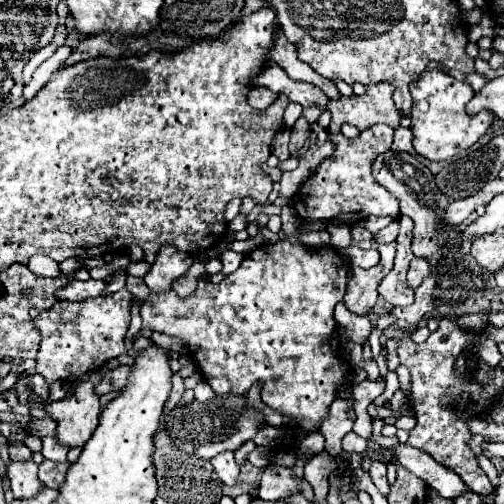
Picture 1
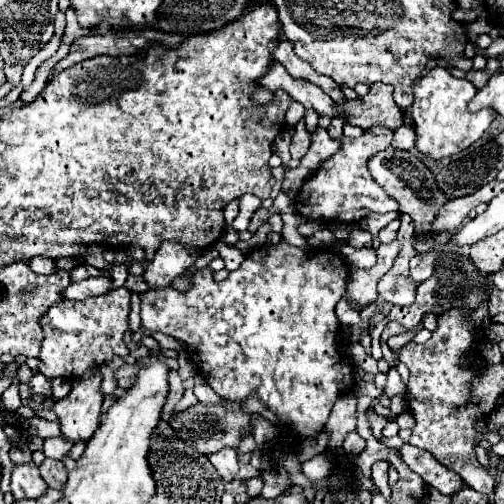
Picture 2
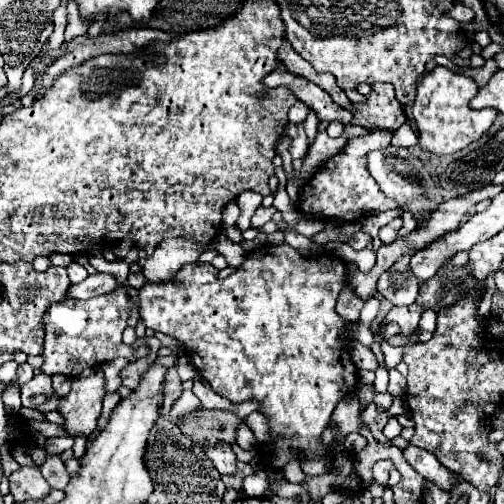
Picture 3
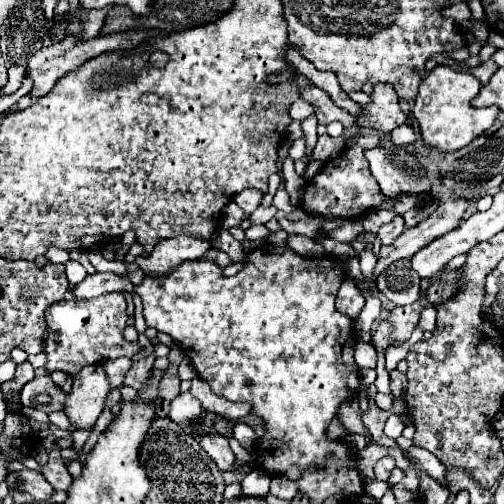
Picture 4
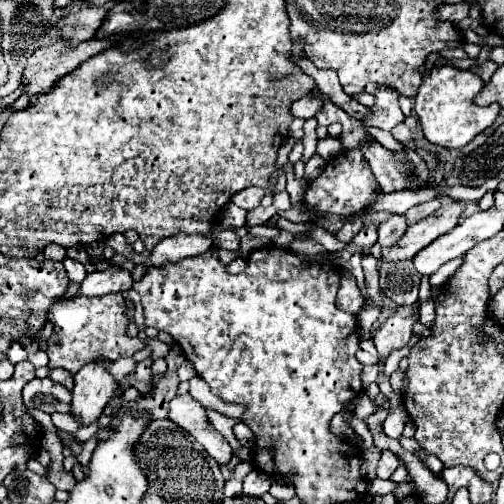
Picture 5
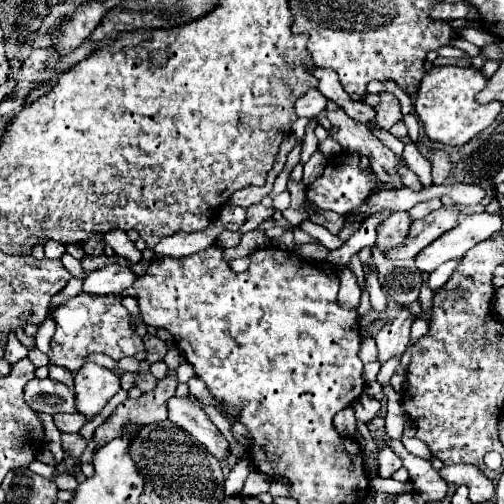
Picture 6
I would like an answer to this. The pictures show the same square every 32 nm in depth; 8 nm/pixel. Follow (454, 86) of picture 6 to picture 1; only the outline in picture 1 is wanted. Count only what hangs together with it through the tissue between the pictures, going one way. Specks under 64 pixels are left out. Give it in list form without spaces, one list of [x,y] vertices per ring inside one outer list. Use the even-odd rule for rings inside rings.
[[[438,68],[422,72],[422,76],[410,84],[412,94],[412,146],[416,154],[428,158],[428,160],[448,160],[454,154],[470,148],[476,144],[490,128],[494,116],[490,112],[480,112],[476,116],[466,114],[466,104],[474,96],[472,88],[466,82],[458,82],[452,76],[440,72]]]

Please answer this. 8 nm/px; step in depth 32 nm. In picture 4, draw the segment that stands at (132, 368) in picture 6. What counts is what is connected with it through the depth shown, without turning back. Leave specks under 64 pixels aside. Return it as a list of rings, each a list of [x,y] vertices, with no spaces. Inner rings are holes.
[[[116,358],[114,362],[106,362],[106,364],[102,364],[102,366],[104,366],[104,372],[106,372],[106,376],[108,376],[110,390],[114,390],[114,388],[120,388],[120,386],[122,386],[124,372],[132,366],[132,360],[130,360],[130,358]]]

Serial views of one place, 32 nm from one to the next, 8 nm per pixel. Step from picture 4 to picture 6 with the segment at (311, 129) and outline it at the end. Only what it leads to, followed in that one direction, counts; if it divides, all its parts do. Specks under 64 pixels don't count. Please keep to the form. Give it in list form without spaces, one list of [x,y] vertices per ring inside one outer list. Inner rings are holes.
[[[310,120],[308,126],[306,126],[306,136],[304,136],[304,140],[302,140],[302,158],[300,158],[302,164],[306,164],[308,158],[318,150],[318,140],[316,140],[316,136],[314,136],[316,124],[318,124],[316,120]]]

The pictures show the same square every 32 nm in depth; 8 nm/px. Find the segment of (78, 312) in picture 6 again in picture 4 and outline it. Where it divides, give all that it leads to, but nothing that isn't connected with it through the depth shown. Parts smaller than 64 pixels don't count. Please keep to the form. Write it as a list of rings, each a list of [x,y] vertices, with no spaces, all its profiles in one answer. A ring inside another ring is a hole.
[[[122,292],[104,294],[92,300],[62,300],[58,304],[52,304],[44,318],[48,328],[48,336],[44,340],[44,352],[48,360],[44,364],[44,370],[48,374],[60,370],[76,376],[88,364],[100,364],[106,360],[116,360],[120,356],[134,358],[134,354],[140,350],[138,342],[128,344],[122,336],[128,320],[126,298]]]

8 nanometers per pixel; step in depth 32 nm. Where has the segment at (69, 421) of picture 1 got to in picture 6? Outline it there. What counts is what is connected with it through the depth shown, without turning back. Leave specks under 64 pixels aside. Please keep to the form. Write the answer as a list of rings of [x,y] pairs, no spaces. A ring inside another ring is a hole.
[[[86,362],[74,376],[74,396],[76,396],[76,412],[84,414],[86,420],[92,420],[106,402],[120,390],[120,380],[98,364]]]

